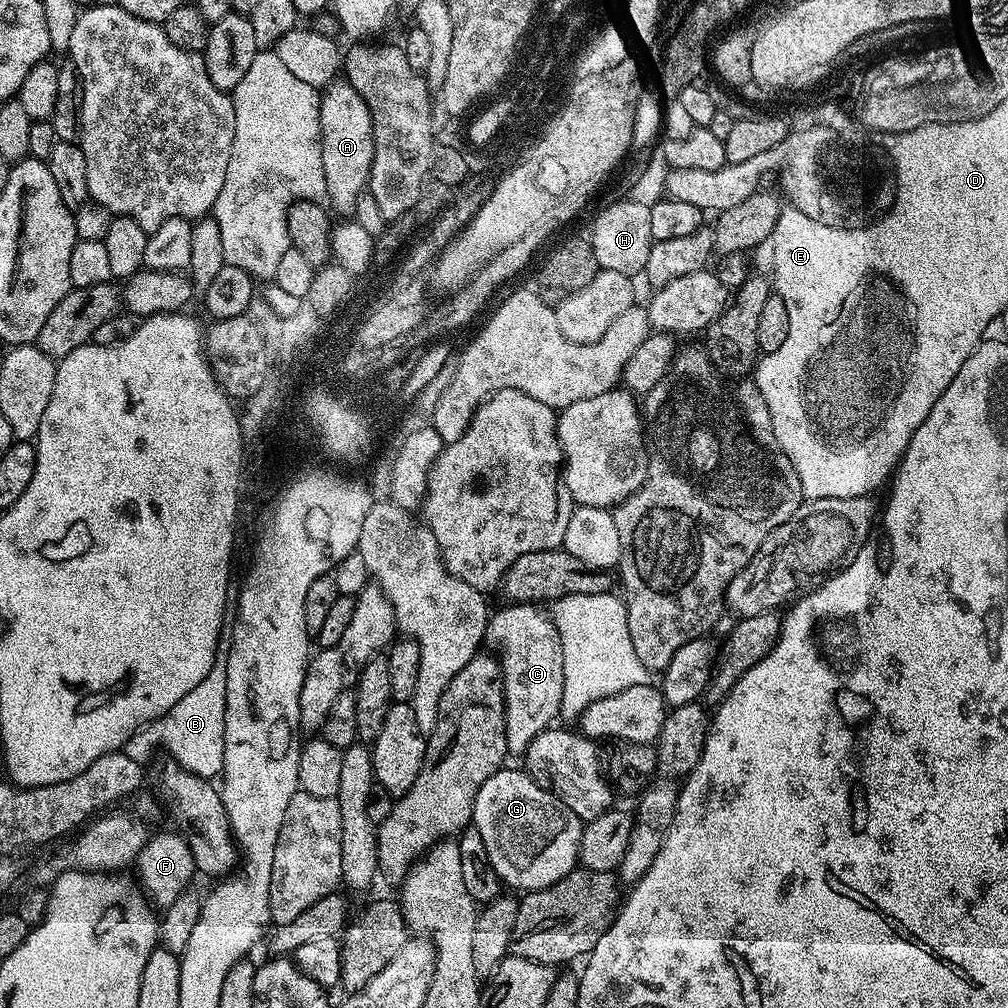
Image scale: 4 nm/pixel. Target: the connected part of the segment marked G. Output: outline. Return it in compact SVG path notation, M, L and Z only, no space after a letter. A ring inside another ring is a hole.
M505 766L486 778L472 807L472 824L478 834L482 834L482 842L486 842L486 854L490 854L494 870L507 887L509 884L512 888L520 888L519 890L539 890L566 878L577 867L584 824L578 814L566 806L566 802L559 800L555 792L527 771L519 772L516 768Z

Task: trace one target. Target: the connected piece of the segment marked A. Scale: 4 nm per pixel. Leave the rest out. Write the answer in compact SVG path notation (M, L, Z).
M337 78L323 89L320 98L320 149L322 150L324 173L326 174L326 200L333 209L344 212L340 214L355 213L356 203L368 186L368 179L372 173L374 162L374 126L368 104L358 94L358 90L347 79Z

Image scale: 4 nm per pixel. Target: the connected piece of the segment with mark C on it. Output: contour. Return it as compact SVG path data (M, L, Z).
M512 604L504 606L501 612L493 611L488 622L487 639L501 640L504 643L502 655L502 679L504 682L504 721L506 722L506 742L509 753L523 754L528 744L538 734L542 734L560 716L562 690L564 689L564 671L562 654L556 626L551 615L543 616L536 604Z

